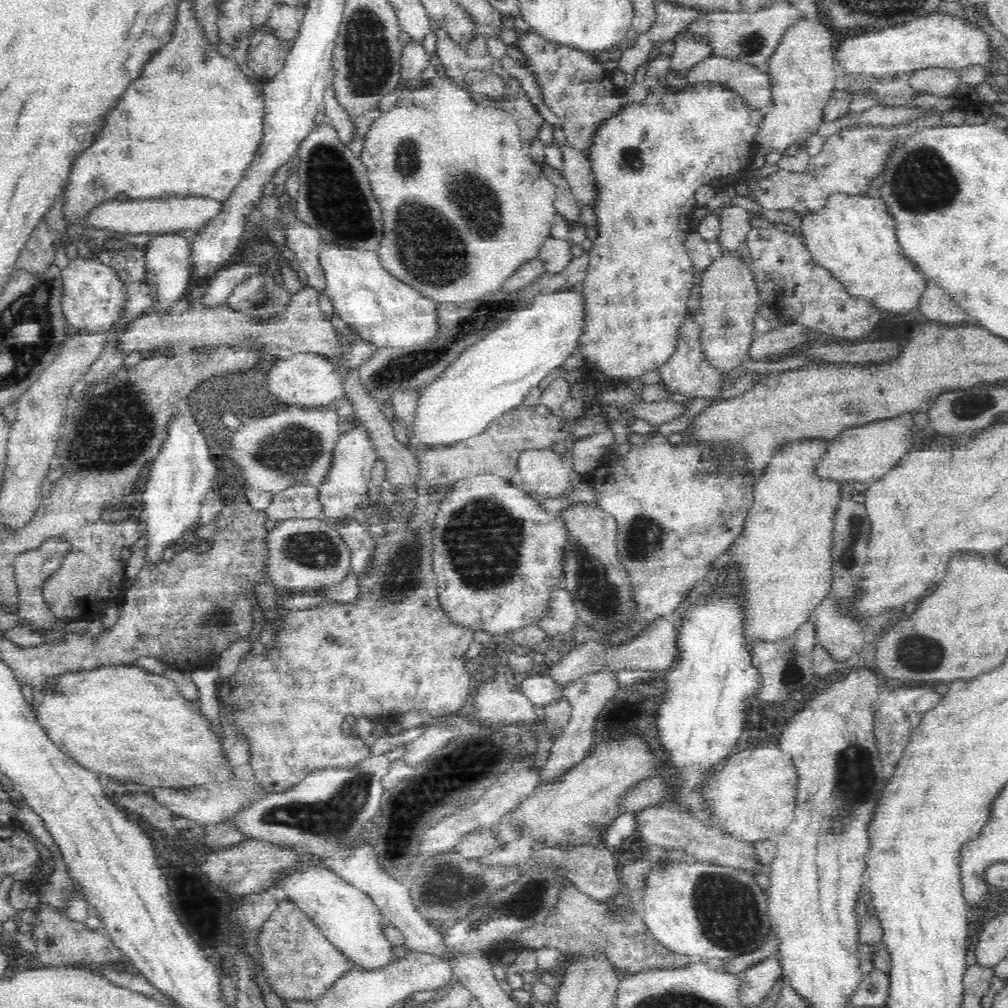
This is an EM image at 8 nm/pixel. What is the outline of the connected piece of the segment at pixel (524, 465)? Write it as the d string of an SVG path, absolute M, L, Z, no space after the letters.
M531 449L524 450L518 458L517 470L515 472L517 482L527 491L544 498L560 498L565 495L571 486L570 473L574 472L574 462L572 456L569 455L565 459L554 452L553 449Z

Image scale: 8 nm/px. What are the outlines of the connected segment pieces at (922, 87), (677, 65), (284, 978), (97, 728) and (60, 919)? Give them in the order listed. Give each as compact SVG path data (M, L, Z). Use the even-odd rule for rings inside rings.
M940 67L913 70L906 78L916 93L941 97L952 96L961 80L957 70Z
M677 35L674 41L675 50L671 54L669 70L672 70L672 74L676 74L676 76L686 77L694 64L710 57L710 45L706 45L706 41L702 41L702 39Z
M280 896L277 910L257 934L262 972L285 1001L317 1001L352 967L326 939L317 924L290 899Z
M135 663L103 665L85 673L66 673L65 676L58 677L56 683L57 685L54 685L52 689L45 690L43 697L41 697L41 694L38 694L39 697L37 697L31 686L20 686L20 691L22 691L22 695L32 707L33 712L37 715L37 719L47 731L52 742L57 744L64 754L70 755L80 766L95 771L96 774L107 775L118 783L132 782L147 785L148 787L164 786L168 789L190 789L214 784L215 782L230 783L238 780L232 774L232 766L230 766L229 758L225 755L222 737L217 733L217 730L213 729L213 723L202 714L201 707L198 704L194 704L194 702L182 697L178 687L170 678L150 673L147 669L141 668L140 663Z
M37 904L34 908L36 910L36 920L32 924L32 940L35 941L36 950L35 955L42 964L43 968L58 968L65 970L67 968L77 968L89 971L94 971L96 973L104 972L108 970L109 972L124 972L124 970L131 969L131 965L128 958L123 954L120 949L113 946L110 938L101 928L97 931L89 930L86 928L84 922L72 921L68 916L67 912L64 910L56 910L54 906L46 906L46 904Z

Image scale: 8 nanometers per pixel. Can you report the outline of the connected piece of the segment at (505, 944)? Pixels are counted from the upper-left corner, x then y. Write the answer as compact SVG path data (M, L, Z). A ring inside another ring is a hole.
M567 883L566 886L562 886L562 890L558 890L558 899L555 900L555 906L551 908L551 914L548 914L542 923L534 923L532 927L515 932L514 935L507 936L506 939L498 940L496 947L484 952L484 955L488 959L491 956L499 958L503 952L512 948L536 950L546 946L560 950L564 958L576 955L598 955L599 952L602 952L610 959L610 963L614 964L620 975L634 975L635 972L648 971L651 968L678 969L693 962L693 958L690 956L670 951L670 949L656 941L645 924L645 915L640 910L636 910L632 902L596 901L586 893L578 890L571 883Z

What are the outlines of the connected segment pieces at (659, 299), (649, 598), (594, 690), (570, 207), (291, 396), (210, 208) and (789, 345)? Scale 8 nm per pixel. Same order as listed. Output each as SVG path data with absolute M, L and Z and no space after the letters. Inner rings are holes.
M663 81L656 85L652 92L641 103L626 103L621 109L595 132L592 148L589 148L587 157L592 165L597 184L597 201L593 210L597 216L597 232L599 235L593 240L589 252L588 270L585 281L582 284L582 334L578 336L578 346L586 364L596 364L592 370L608 376L608 378L638 378L649 370L660 370L669 358L677 351L682 323L687 317L687 302L692 292L693 262L685 247L686 236L691 232L689 215L696 204L696 190L704 184L718 186L734 184L739 181L739 172L749 169L755 148L753 146L758 124L762 122L763 114L760 111L750 109L742 97L736 93L724 90L720 85L686 85L681 91L667 86Z
M652 427L654 438L646 444L632 446L628 456L624 456L618 466L598 468L590 474L598 506L615 517L619 565L626 573L631 600L634 601L634 610L630 610L626 622L606 630L604 634L594 635L606 649L632 641L658 617L670 618L689 592L704 586L714 562L728 552L736 538L742 534L750 505L753 504L757 479L750 472L750 455L746 455L742 447L729 441L726 444L701 444L701 440L696 439L672 446L657 427Z
M602 666L598 670L588 671L587 674L574 679L563 688L563 696L571 705L570 718L558 738L553 741L550 755L542 765L541 782L546 782L547 779L562 774L568 766L574 766L574 762L582 760L583 756L587 754L592 743L592 736L594 736L596 718L598 718L600 710L607 706L610 699L614 698L618 688L620 686L618 686L617 671L610 666Z
M546 162L537 171L542 172L544 176L548 177L551 184L555 186L557 192L557 197L555 198L556 212L562 215L572 230L572 225L575 224L580 215L580 205L573 196L568 181L560 175L558 170L552 168Z
M316 353L281 354L267 376L268 390L276 395L281 407L317 409L342 398L342 373L326 357Z
M160 197L159 199L128 199L119 201L114 198L97 206L89 214L90 220L86 222L88 227L105 229L122 234L163 234L182 231L185 234L193 234L206 226L214 216L220 212L222 203L202 197Z
M798 324L772 328L760 338L753 339L746 360L752 359L756 362L778 360L796 345L808 342L810 337L811 334L807 334L807 330Z

